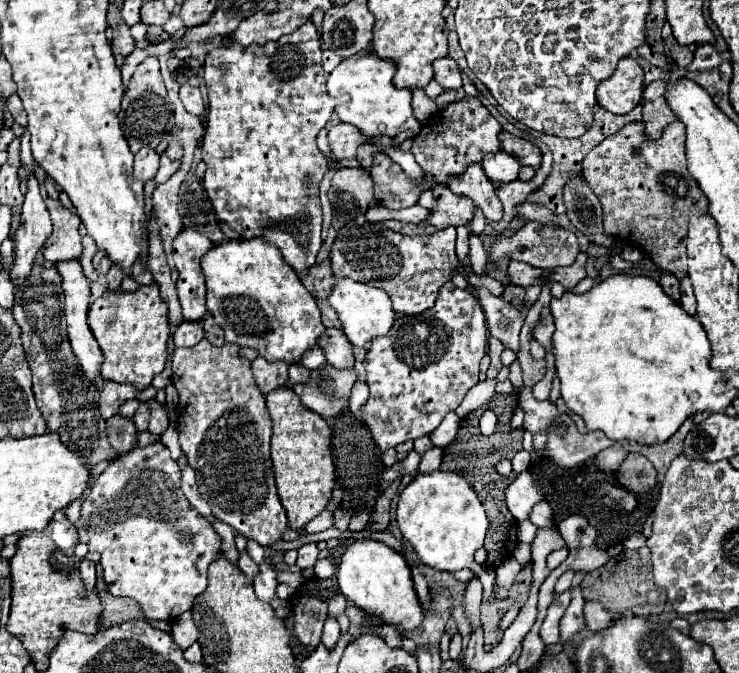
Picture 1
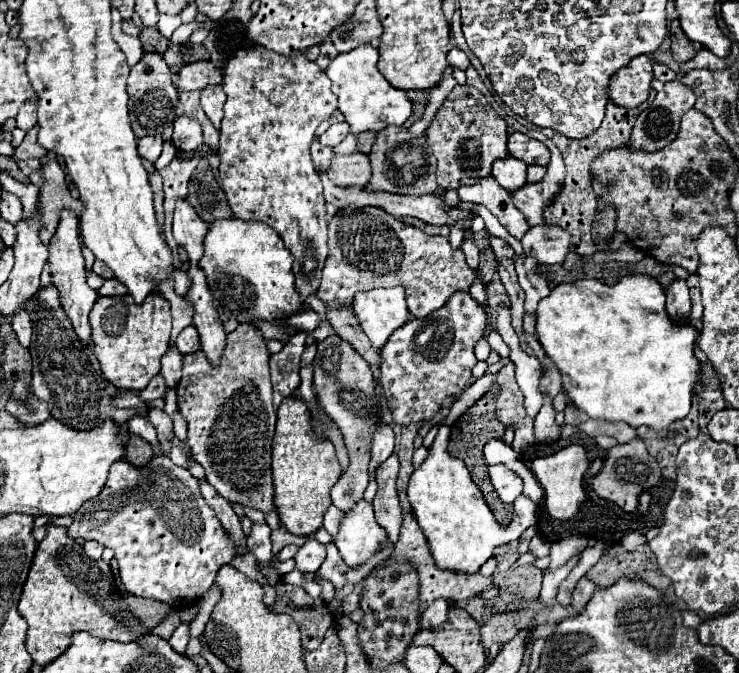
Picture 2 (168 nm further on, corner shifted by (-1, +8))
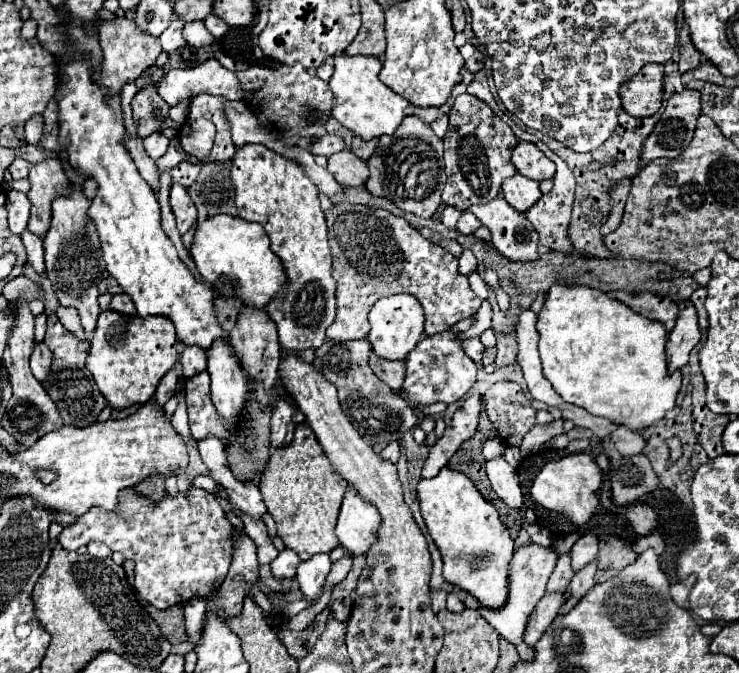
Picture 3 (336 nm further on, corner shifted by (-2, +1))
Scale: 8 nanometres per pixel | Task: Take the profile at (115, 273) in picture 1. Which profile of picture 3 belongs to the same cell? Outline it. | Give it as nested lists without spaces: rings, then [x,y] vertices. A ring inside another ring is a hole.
[[[116,294],[116,296],[112,298],[110,308],[112,308],[114,312],[120,312],[120,314],[138,316],[138,314],[136,314],[136,308],[134,308],[134,302],[132,302],[132,300],[130,300],[126,294]]]

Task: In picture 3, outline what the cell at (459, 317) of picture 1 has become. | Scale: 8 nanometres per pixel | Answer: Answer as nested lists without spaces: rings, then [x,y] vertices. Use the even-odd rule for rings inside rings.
[[[444,330],[434,336],[426,336],[418,342],[418,346],[406,358],[406,380],[404,380],[404,396],[412,408],[418,404],[444,402],[452,404],[460,400],[470,386],[476,382],[476,364],[464,354],[462,342],[456,340],[456,334]]]

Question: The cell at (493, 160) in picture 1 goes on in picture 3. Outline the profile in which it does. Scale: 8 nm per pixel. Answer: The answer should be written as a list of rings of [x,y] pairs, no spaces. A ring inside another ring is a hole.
[[[514,174],[512,178],[508,178],[502,186],[502,192],[504,200],[518,212],[526,212],[542,198],[538,182],[524,178],[522,174]]]

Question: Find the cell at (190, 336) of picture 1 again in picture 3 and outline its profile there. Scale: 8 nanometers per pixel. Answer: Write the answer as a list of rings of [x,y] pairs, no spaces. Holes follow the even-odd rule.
[[[188,346],[188,348],[184,348],[184,352],[180,356],[180,364],[182,364],[184,378],[192,378],[194,374],[200,374],[206,370],[208,358],[206,358],[206,352],[202,348]]]

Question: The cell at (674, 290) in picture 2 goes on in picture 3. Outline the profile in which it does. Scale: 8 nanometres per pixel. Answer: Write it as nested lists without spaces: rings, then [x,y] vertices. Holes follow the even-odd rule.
[[[688,302],[686,306],[680,308],[678,322],[668,336],[666,342],[666,358],[668,358],[668,370],[676,372],[682,370],[688,364],[688,354],[690,350],[700,342],[700,328],[698,328],[698,318],[694,306]]]

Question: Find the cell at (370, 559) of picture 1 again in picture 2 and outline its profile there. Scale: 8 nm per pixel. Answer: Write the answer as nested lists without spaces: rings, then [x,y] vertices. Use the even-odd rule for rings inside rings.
[[[359,501],[353,511],[345,513],[335,545],[347,567],[357,569],[383,551],[389,543],[387,531],[377,525],[373,517],[373,507],[365,501]]]

